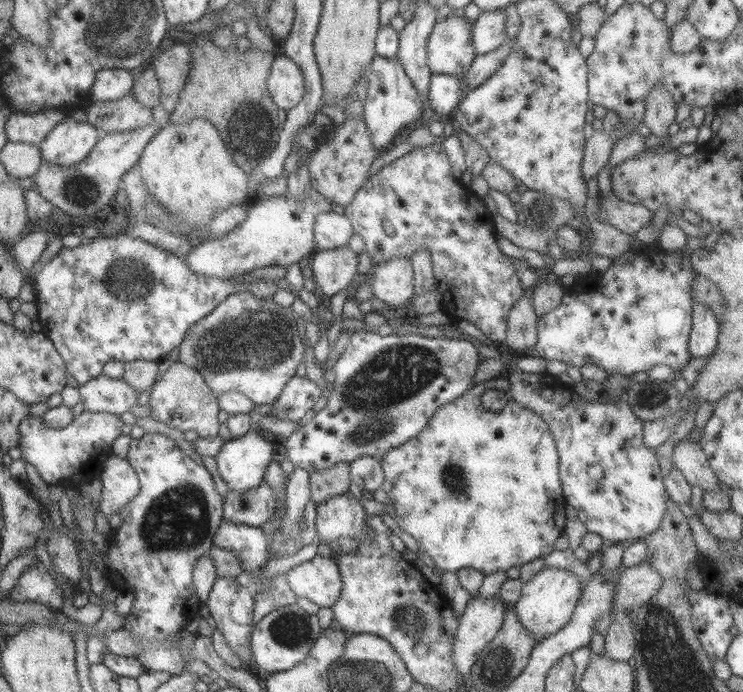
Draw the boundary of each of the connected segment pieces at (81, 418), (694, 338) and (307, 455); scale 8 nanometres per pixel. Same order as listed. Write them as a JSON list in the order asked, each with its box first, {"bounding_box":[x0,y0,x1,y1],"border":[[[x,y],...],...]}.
[{"bounding_box":[19,411,123,488],"border":[[[83,411],[76,415],[70,425],[63,428],[50,428],[44,424],[42,417],[29,416],[22,420],[19,426],[19,448],[22,451],[24,460],[30,463],[45,483],[61,484],[79,488],[84,483],[90,483],[94,478],[99,479],[102,473],[104,462],[113,456],[113,444],[122,435],[123,421],[116,414]]]},{"bounding_box":[689,302,721,357],"border":[[[695,302],[692,328],[689,334],[689,353],[692,357],[710,356],[718,346],[721,326],[709,306]]]},{"bounding_box":[282,330,482,473],"border":[[[375,330],[351,332],[346,349],[333,367],[336,378],[330,385],[331,395],[326,407],[318,411],[308,424],[303,424],[302,428],[282,440],[287,459],[295,468],[309,473],[330,469],[339,463],[350,464],[364,456],[381,462],[390,450],[420,435],[441,406],[460,398],[473,386],[482,359],[477,344],[468,337],[382,336]]]}]

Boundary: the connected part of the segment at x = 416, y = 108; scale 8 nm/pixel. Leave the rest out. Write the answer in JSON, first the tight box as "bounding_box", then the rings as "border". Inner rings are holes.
{"bounding_box":[363,54,424,153],"border":[[[377,54],[368,66],[366,78],[369,88],[363,118],[373,138],[375,149],[381,153],[399,140],[402,127],[410,126],[417,118],[421,118],[424,114],[423,100],[396,57],[386,58]]]}

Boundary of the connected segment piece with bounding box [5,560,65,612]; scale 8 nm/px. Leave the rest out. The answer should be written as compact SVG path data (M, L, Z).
M36 560L30 568L24 570L16 586L8 593L5 600L14 602L40 602L60 612L65 603L65 596L60 586L55 585L44 564Z

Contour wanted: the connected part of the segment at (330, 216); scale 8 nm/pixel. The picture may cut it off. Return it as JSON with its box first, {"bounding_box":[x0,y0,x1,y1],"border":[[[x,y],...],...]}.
{"bounding_box":[314,211,353,250],"border":[[[334,211],[316,214],[314,236],[316,250],[330,250],[349,244],[353,227],[345,214]]]}

